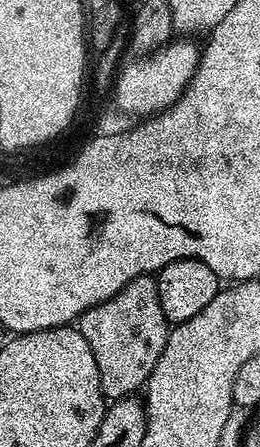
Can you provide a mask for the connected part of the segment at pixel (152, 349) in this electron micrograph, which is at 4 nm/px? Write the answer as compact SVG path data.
M139 275L133 281L129 281L125 289L79 316L77 330L83 334L85 341L89 341L89 349L93 349L93 361L97 361L104 396L111 401L134 396L138 387L139 390L146 388L147 379L153 373L153 365L157 365L167 340L169 324L161 309L158 282L152 276Z

